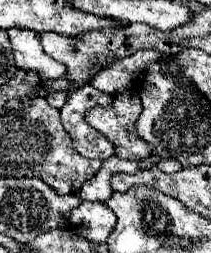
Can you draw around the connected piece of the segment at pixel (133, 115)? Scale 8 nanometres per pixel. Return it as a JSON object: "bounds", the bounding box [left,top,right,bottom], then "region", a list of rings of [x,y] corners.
{"bounds":[87,92,151,160],"region":[[[133,92],[113,98],[109,108],[97,106],[87,112],[87,124],[105,134],[115,146],[115,156],[123,160],[139,160],[151,152],[151,144],[135,136],[135,122],[141,114],[141,100]]]}

